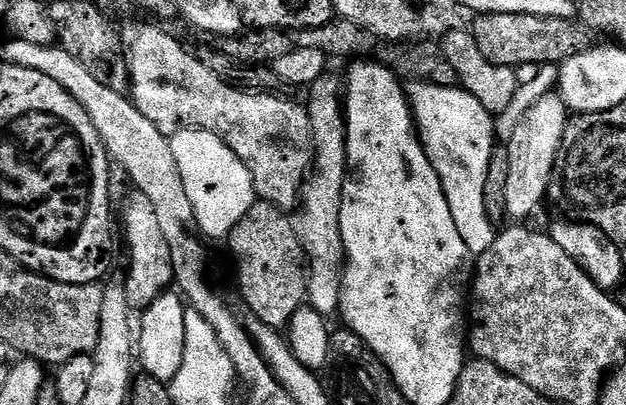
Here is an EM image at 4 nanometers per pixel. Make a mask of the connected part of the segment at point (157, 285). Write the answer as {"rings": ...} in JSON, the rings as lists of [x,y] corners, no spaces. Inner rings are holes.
{"rings":[[[136,192],[125,202],[125,242],[129,245],[129,275],[123,278],[130,311],[140,312],[174,285],[171,252],[163,230],[159,228],[159,218],[155,216],[155,206],[147,196]]]}

